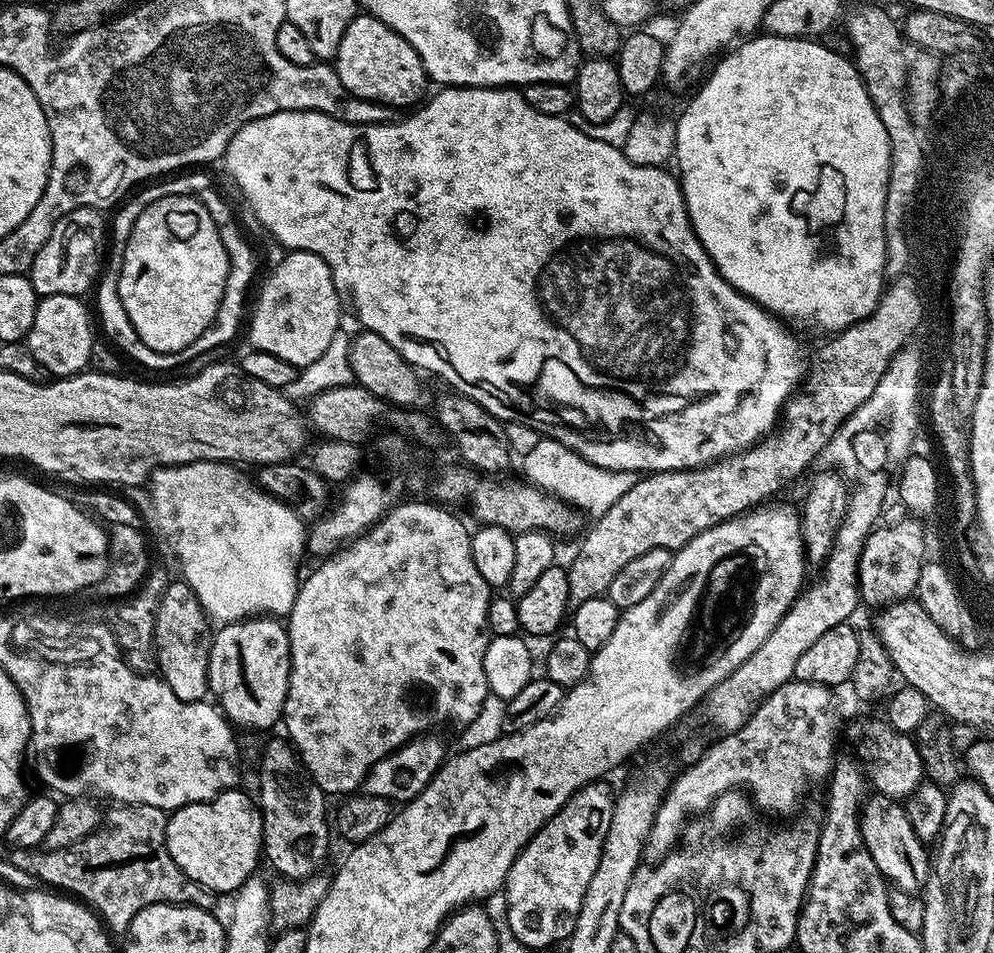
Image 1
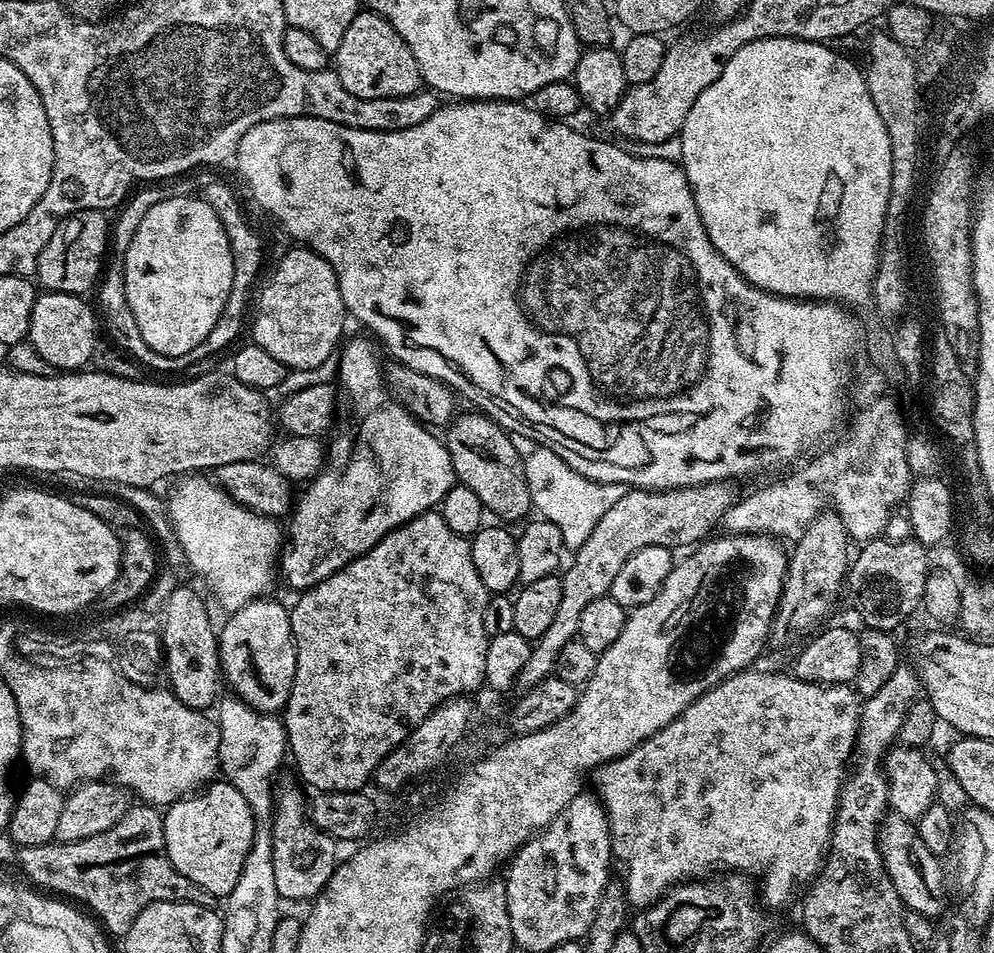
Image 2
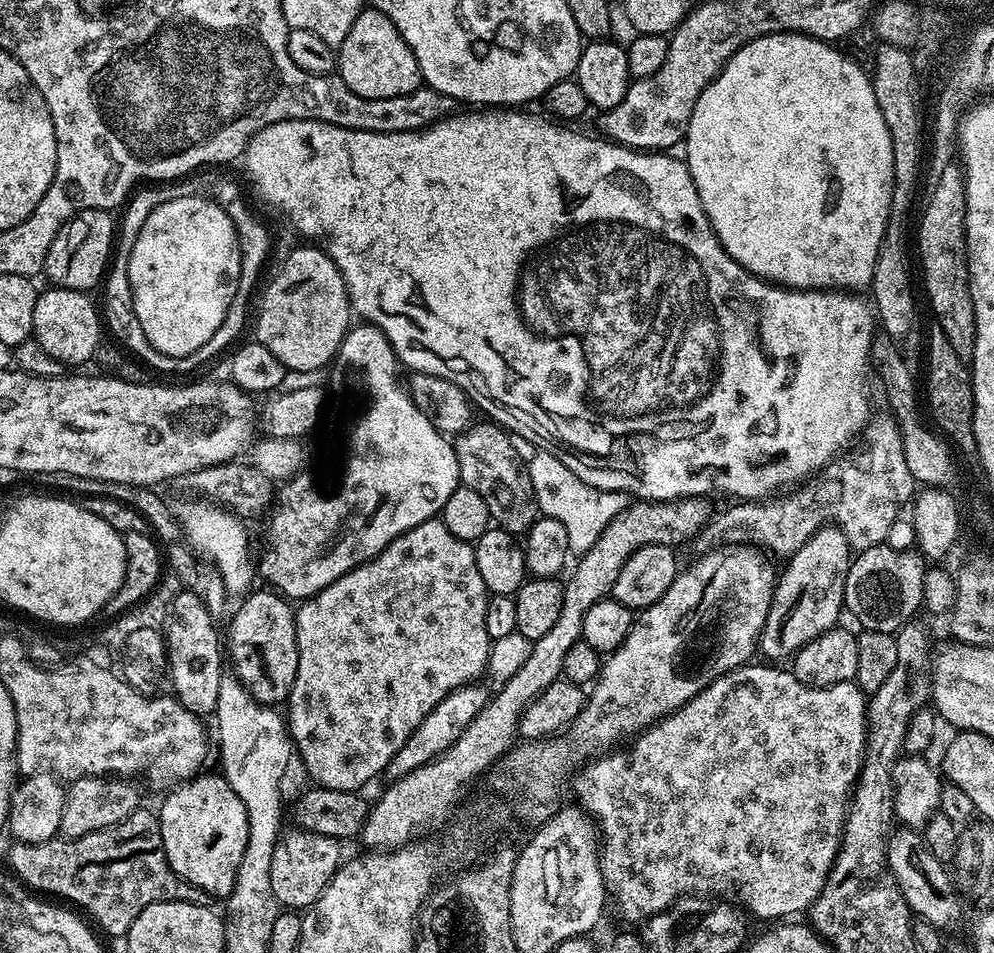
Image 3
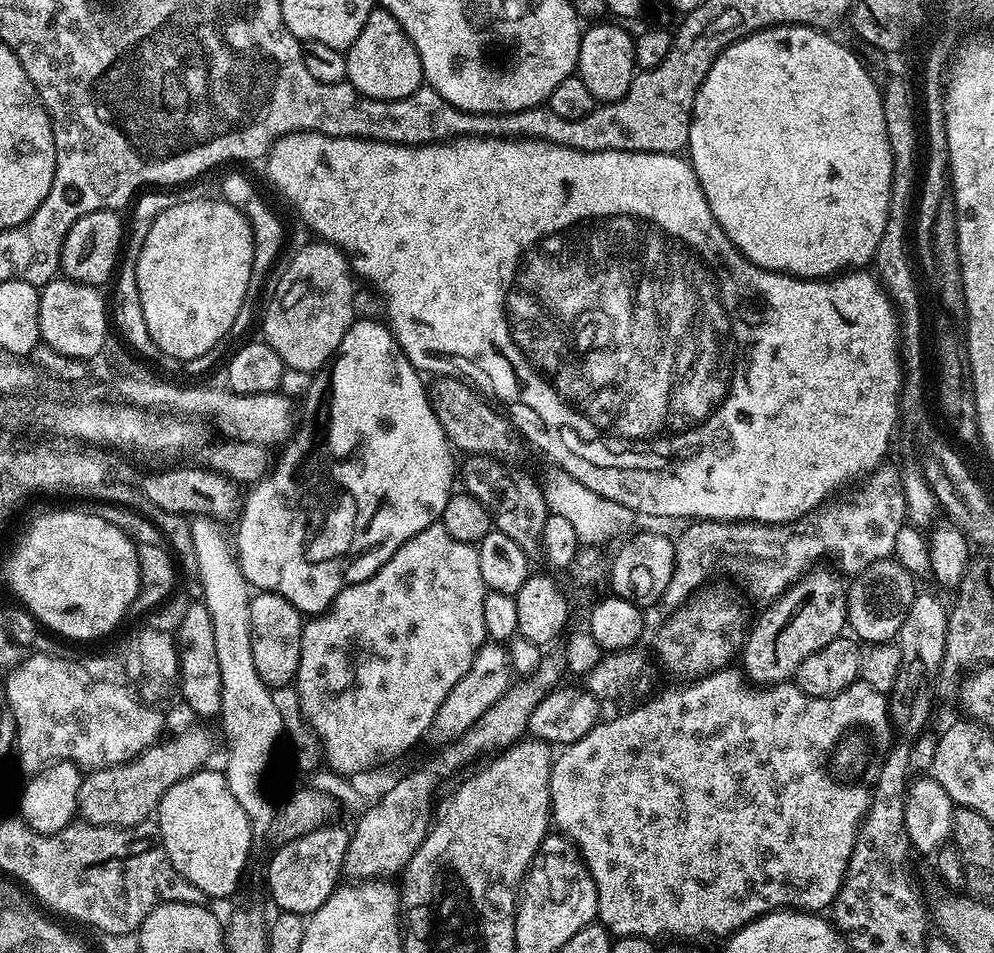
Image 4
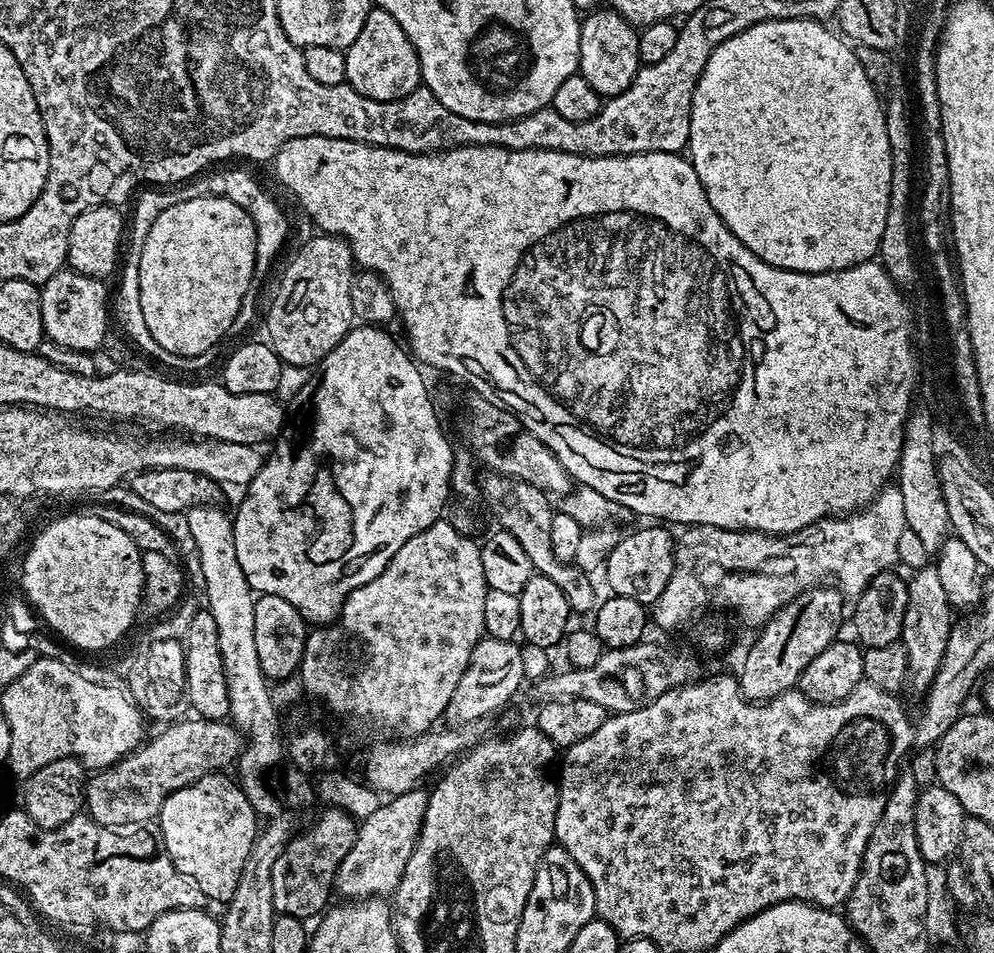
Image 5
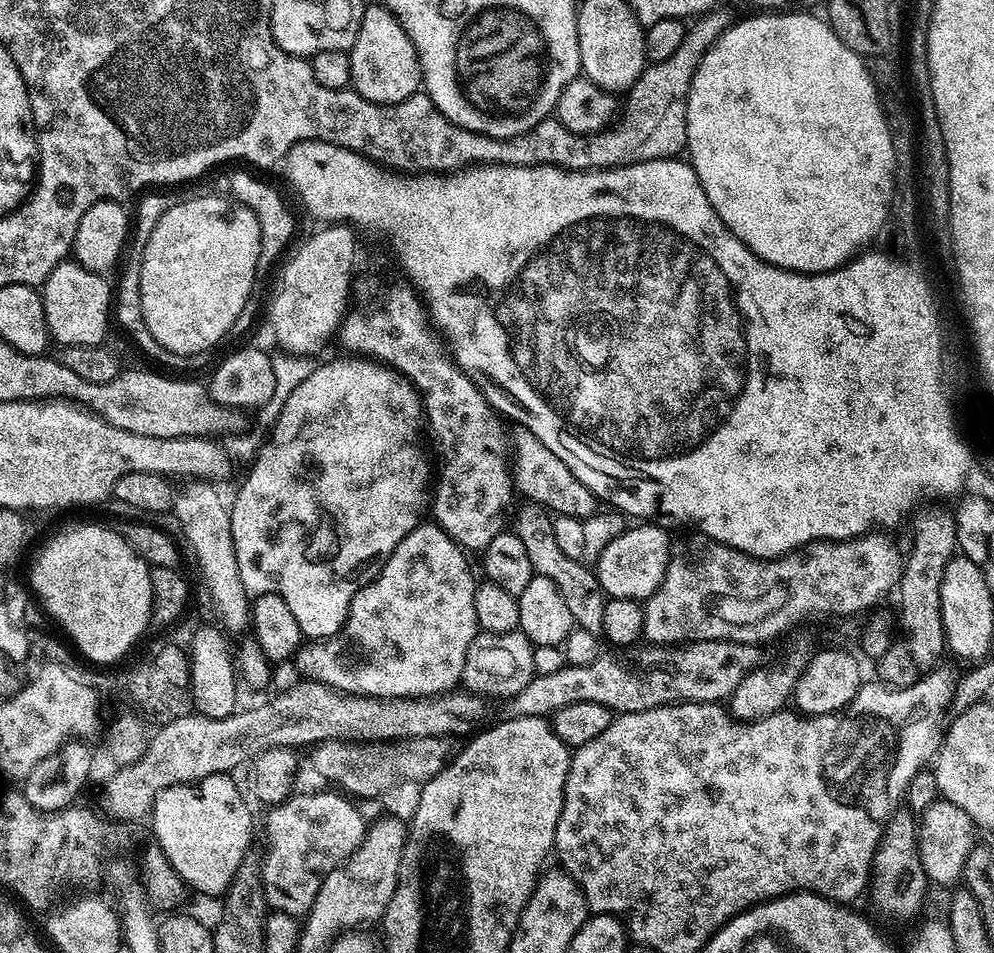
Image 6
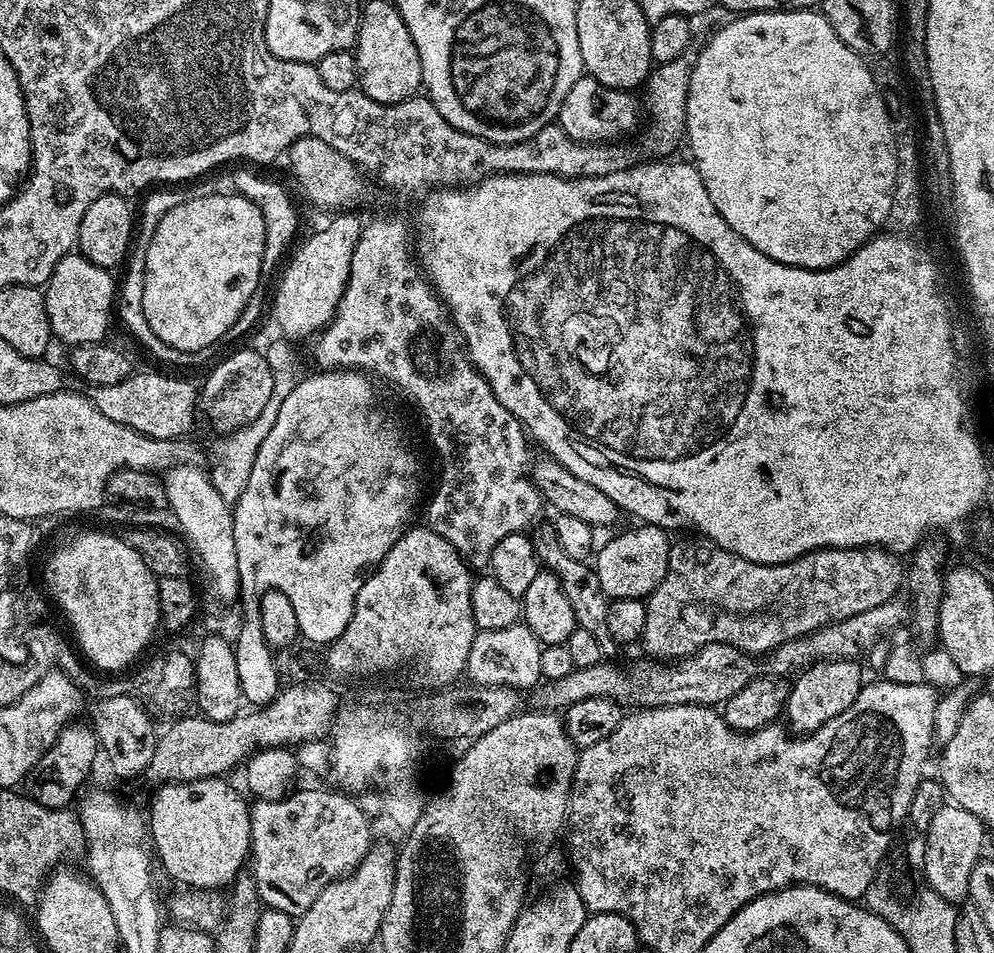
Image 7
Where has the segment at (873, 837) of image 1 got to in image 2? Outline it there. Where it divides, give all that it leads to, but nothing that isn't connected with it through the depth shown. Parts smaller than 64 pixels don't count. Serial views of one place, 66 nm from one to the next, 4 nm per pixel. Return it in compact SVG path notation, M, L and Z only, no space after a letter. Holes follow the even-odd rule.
M888 814L879 825L878 839L884 865L905 909L929 918L939 917L946 908L946 868L941 857L930 854L929 848L922 843L919 827L913 821Z

